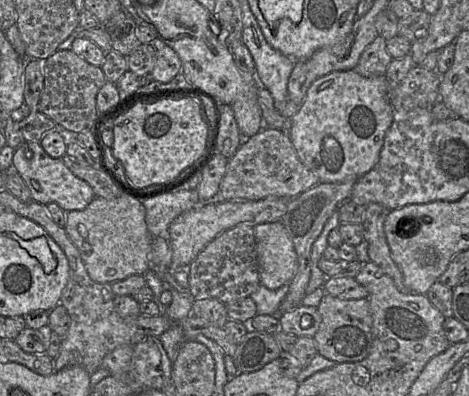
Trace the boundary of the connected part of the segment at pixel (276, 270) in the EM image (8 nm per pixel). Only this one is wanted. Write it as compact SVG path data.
M280 221L254 226L260 284L276 290L289 282L297 270L297 254Z

